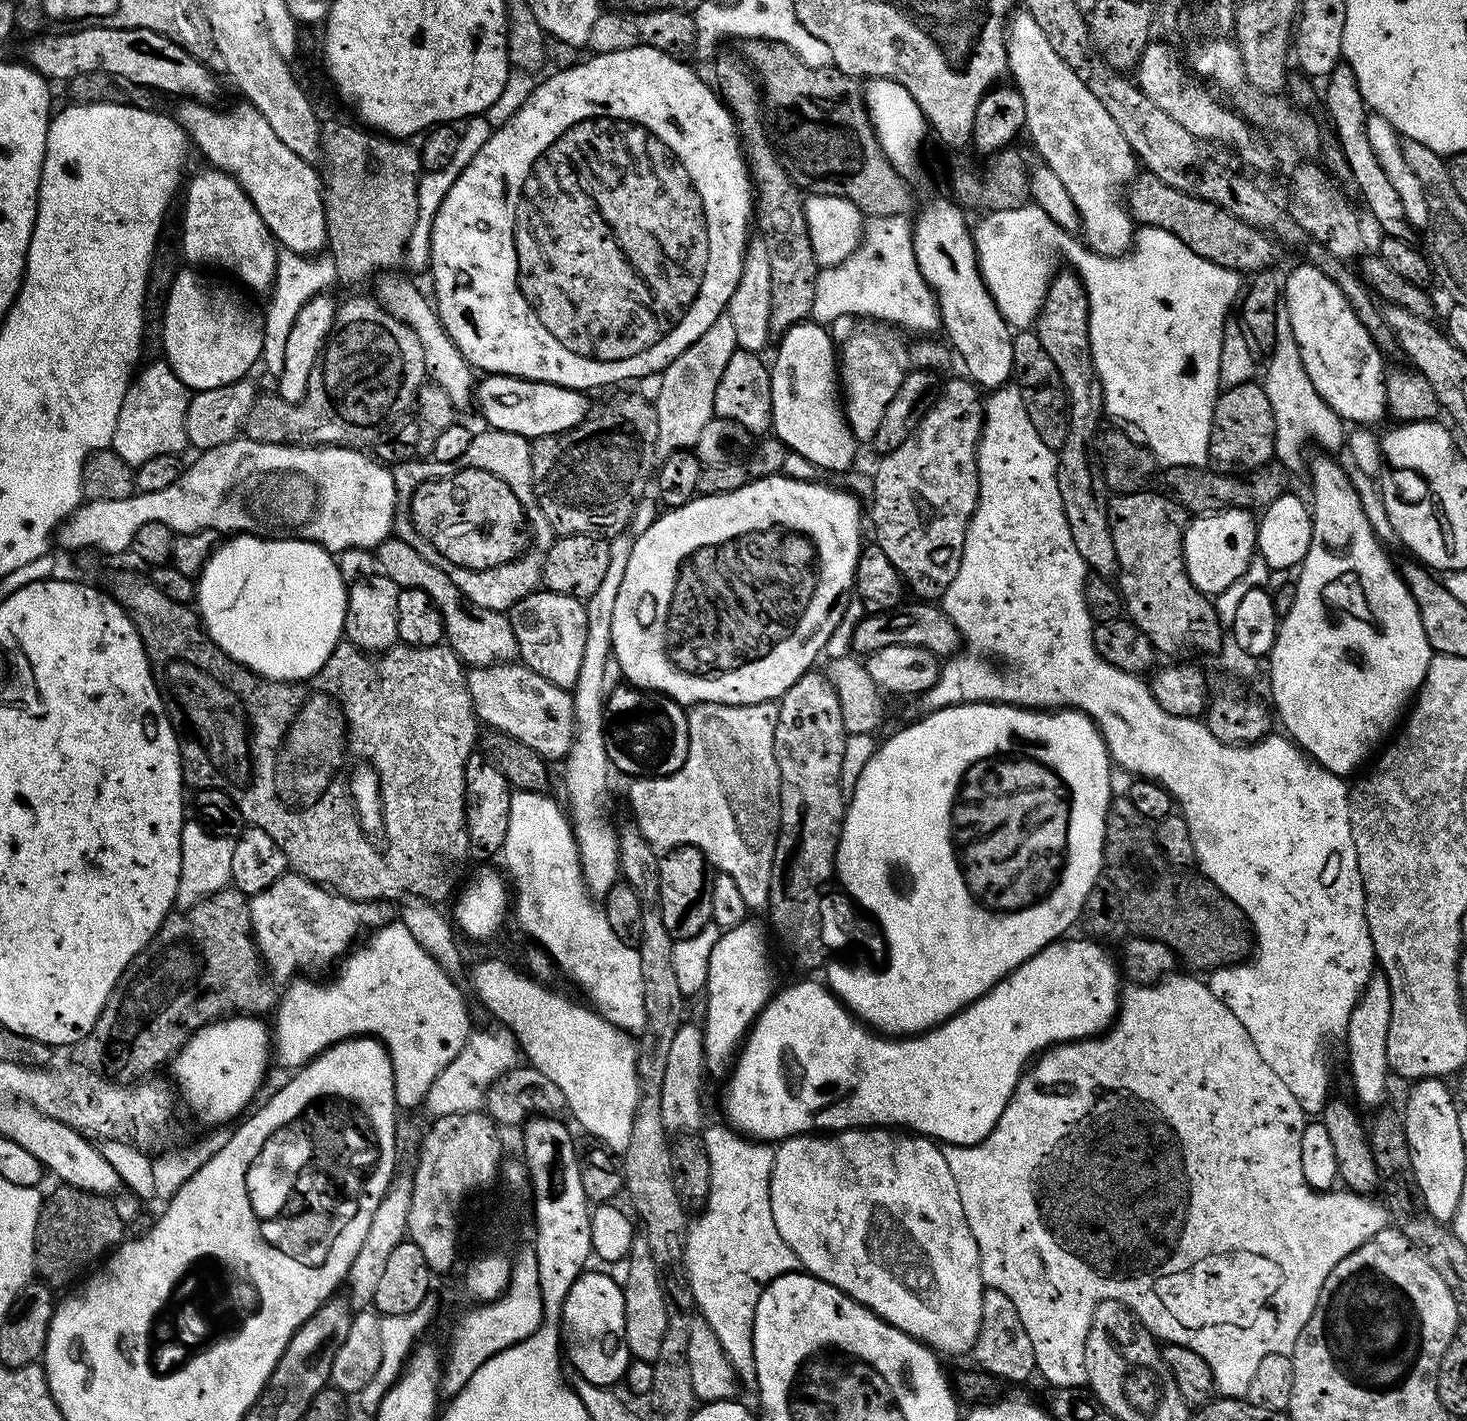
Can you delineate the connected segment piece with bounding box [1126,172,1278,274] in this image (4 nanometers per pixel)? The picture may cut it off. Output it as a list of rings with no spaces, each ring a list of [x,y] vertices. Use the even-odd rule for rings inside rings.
[[[1142,172],[1129,187],[1126,202],[1133,221],[1140,226],[1166,229],[1185,242],[1194,254],[1241,274],[1262,272],[1273,267],[1277,245],[1272,236],[1238,219],[1216,203],[1176,191],[1157,176]]]

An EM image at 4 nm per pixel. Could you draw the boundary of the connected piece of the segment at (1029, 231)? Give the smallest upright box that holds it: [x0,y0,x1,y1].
[972,202,1082,330]

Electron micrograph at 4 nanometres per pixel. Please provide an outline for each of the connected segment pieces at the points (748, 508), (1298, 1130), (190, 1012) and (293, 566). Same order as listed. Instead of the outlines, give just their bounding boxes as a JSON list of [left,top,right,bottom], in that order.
[[612,474,862,706],[942,974,1390,1398],[75,886,278,1082],[195,534,348,682]]

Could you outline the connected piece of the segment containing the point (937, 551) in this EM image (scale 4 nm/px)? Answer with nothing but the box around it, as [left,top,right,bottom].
[872,379,984,602]

